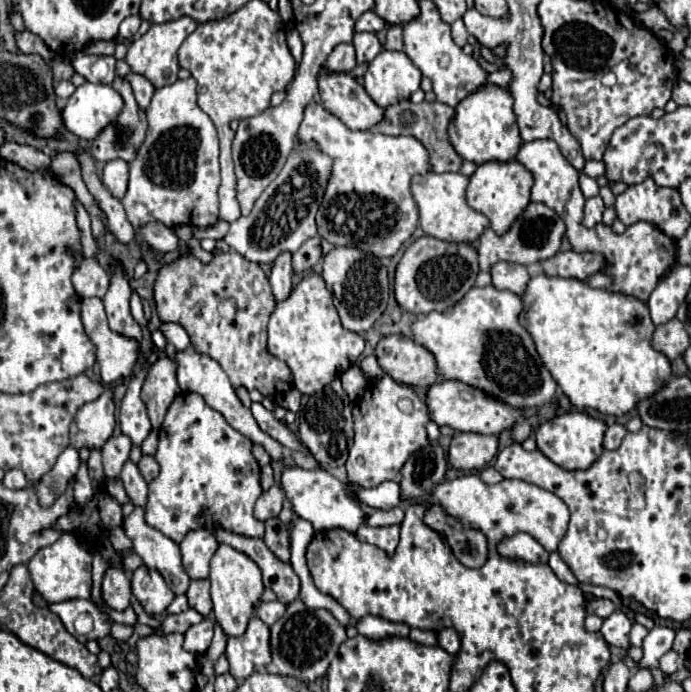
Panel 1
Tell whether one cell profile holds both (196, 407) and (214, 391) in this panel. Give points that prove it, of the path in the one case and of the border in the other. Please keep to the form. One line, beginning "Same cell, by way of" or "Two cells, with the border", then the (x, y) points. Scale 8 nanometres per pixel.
Two cells, with the border (181, 391), (200, 394), (208, 403), (208, 406), (220, 412), (232, 428), (250, 438), (254, 444)

